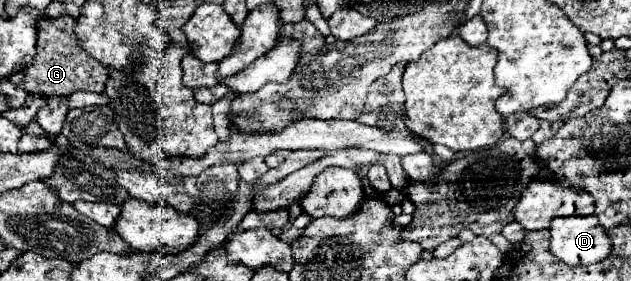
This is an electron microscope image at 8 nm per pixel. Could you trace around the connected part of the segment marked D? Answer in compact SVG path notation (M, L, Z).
M596 215L556 217L550 221L550 249L566 265L592 265L608 257L610 239Z

